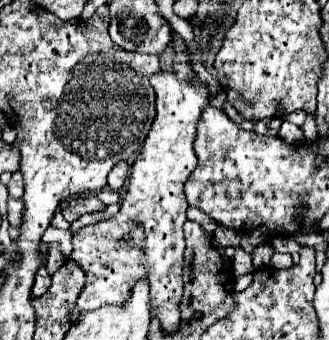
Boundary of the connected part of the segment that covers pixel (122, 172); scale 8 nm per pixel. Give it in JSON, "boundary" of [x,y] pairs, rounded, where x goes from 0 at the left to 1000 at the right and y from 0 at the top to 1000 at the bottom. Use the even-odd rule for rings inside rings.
{"boundary":[[[362,474],[362,485],[350,485],[350,497],[337,497],[331,521],[325,521],[325,544],[343,556],[343,562],[362,562],[380,538],[392,515],[392,485],[380,474]]]}

